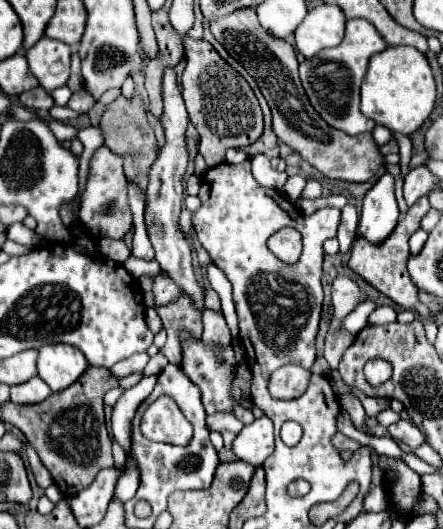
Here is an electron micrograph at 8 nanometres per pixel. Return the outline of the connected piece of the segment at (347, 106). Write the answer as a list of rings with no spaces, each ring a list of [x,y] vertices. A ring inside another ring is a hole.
[[[365,19],[347,21],[345,39],[331,49],[319,51],[315,57],[305,59],[299,65],[299,75],[305,87],[305,93],[317,113],[335,129],[345,131],[347,135],[359,135],[373,131],[375,123],[359,111],[359,87],[367,73],[369,57],[387,47],[381,33]]]

